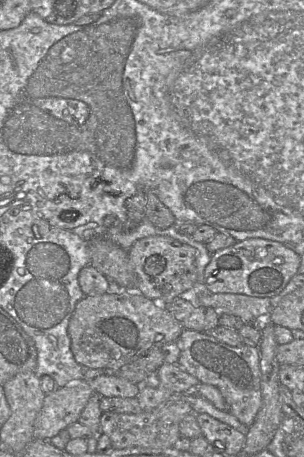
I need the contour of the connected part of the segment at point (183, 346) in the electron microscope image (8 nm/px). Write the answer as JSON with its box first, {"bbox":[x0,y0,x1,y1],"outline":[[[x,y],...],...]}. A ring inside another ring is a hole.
{"bbox":[178,329,262,427],"outline":[[[190,329],[183,330],[178,343],[181,350],[178,359],[179,366],[196,377],[200,383],[218,388],[228,405],[228,412],[234,415],[242,424],[250,427],[262,405],[260,350],[258,346],[242,344],[234,347],[214,338],[208,333]]]}

